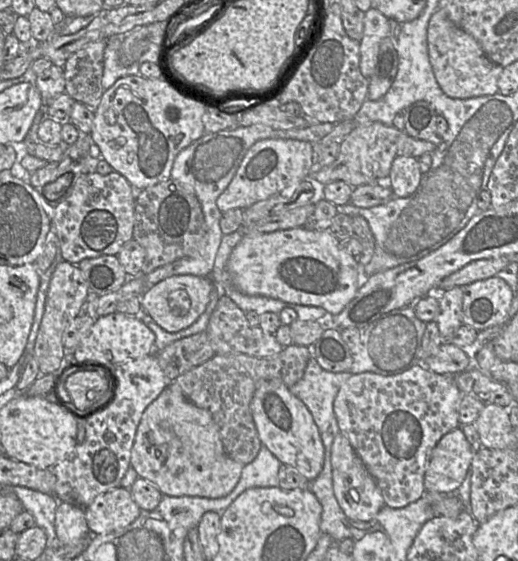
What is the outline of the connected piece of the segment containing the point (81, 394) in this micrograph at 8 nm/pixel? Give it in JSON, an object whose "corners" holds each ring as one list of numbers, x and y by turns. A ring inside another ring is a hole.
{"corners":[[76,370,67,376,65,388,71,402,80,411,96,405,108,389,108,380,100,371]]}

